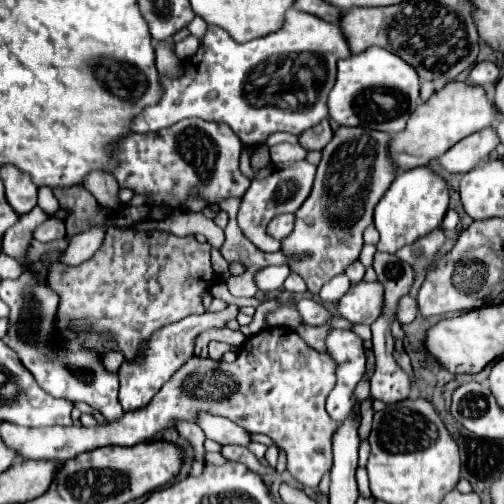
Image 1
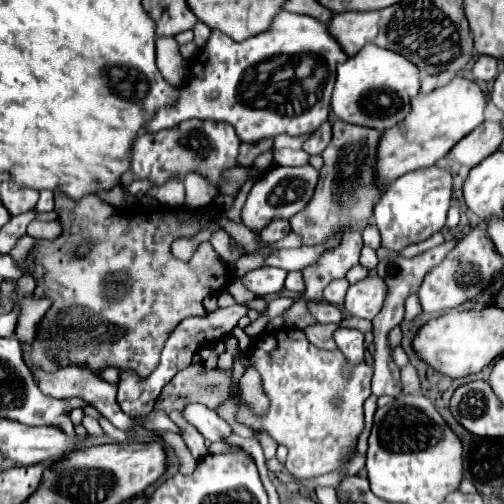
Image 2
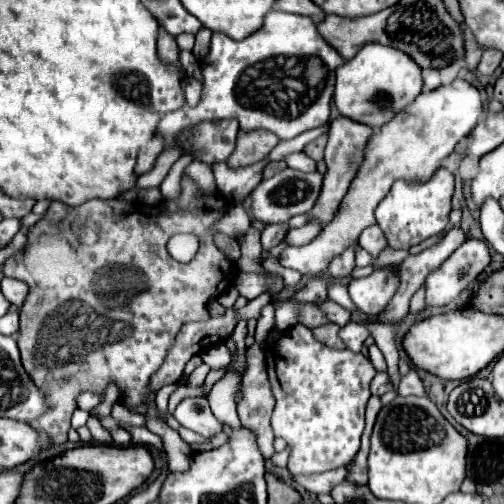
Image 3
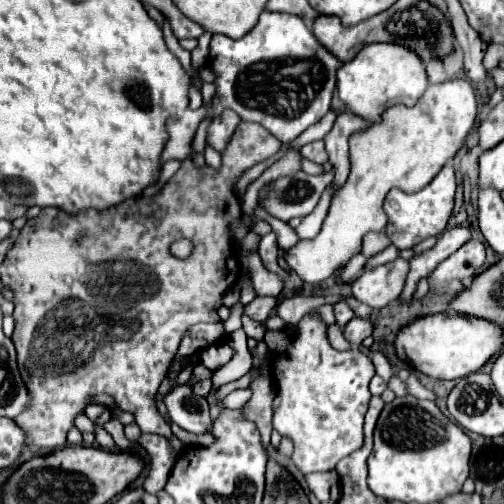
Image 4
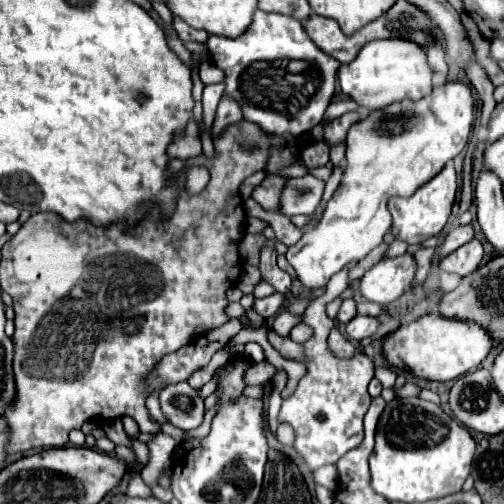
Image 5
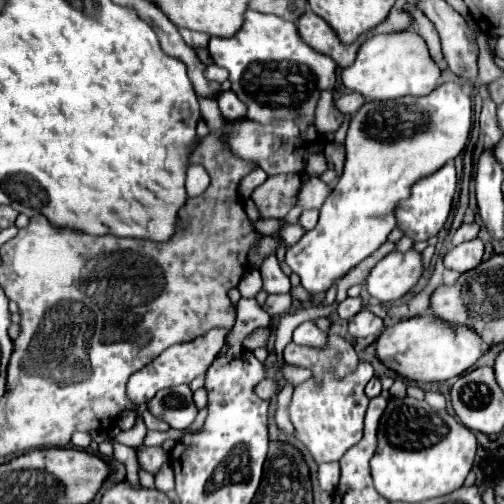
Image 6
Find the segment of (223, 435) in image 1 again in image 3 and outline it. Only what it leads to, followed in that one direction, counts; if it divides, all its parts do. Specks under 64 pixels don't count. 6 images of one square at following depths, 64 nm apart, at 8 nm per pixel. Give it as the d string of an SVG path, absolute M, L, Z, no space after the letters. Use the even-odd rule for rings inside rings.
M206 398L180 400L174 410L174 418L180 422L180 426L184 426L204 438L210 438L210 436L222 432L222 424L214 418Z

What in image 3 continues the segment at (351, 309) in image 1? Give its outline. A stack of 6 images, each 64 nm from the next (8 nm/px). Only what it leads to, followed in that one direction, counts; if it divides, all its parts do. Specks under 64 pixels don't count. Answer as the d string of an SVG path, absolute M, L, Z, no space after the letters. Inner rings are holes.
M384 266L374 270L366 278L356 278L350 282L348 292L356 308L368 316L376 316L396 294L400 280L394 266Z

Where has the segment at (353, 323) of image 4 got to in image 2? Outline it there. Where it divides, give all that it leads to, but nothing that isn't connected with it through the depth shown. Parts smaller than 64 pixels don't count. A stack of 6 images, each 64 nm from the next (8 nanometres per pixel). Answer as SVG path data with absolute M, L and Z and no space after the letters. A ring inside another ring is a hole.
M338 328L334 332L334 340L338 350L342 350L350 360L350 368L364 360L364 332L356 328Z

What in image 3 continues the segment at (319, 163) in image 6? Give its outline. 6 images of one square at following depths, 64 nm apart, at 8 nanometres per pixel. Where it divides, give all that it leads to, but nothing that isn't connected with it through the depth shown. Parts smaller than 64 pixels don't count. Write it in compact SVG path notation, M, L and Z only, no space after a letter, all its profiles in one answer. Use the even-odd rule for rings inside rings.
M326 134L324 136L320 136L318 140L314 140L314 142L310 142L310 144L306 144L304 146L304 154L306 156L310 156L312 160L316 160L316 162L320 162L320 160L324 160L324 148L326 148Z

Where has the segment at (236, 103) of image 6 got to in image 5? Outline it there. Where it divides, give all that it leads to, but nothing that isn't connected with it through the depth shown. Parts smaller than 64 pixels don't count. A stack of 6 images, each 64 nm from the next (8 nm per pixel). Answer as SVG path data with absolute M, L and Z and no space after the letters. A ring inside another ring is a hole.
M224 96L220 100L220 104L218 104L218 112L216 112L216 120L214 120L214 126L212 126L212 134L216 134L218 130L222 132L228 124L234 124L234 122L240 122L240 120L242 120L240 106L230 96Z

